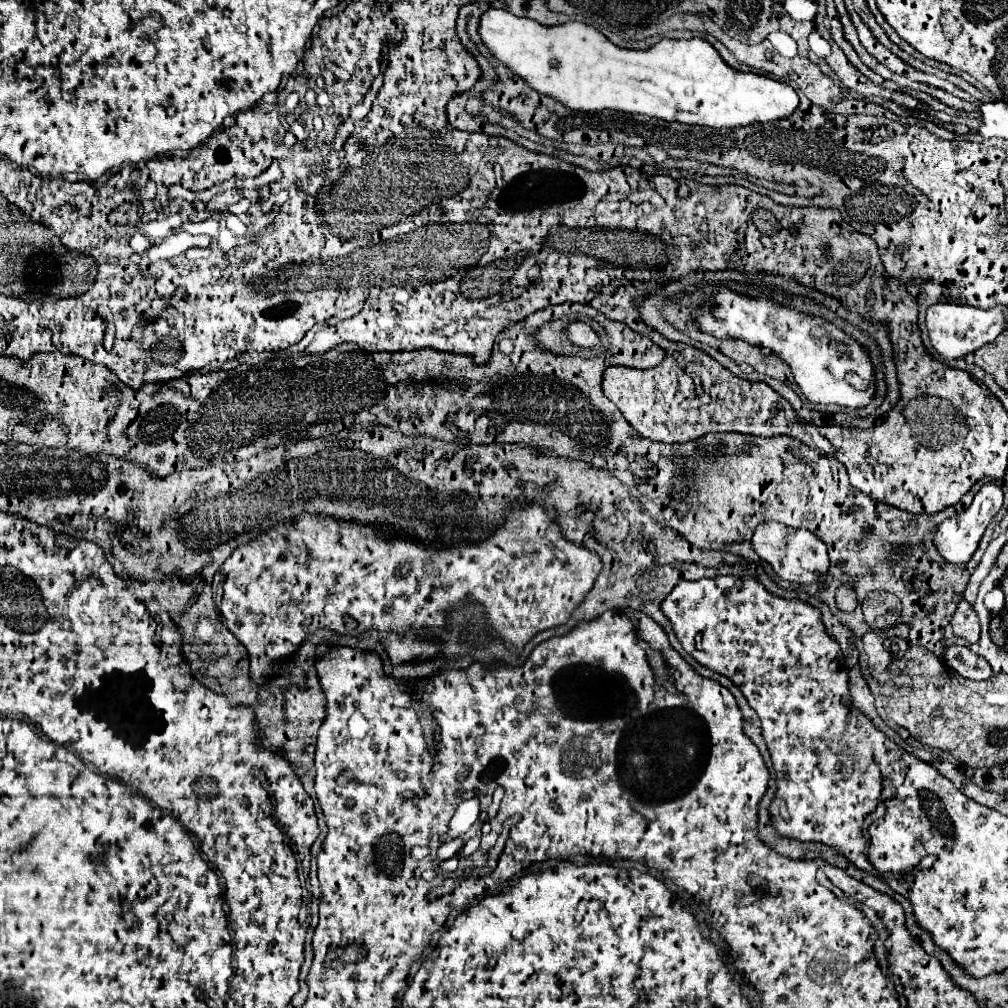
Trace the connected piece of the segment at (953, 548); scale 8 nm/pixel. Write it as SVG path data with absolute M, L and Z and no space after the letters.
M985 484L979 494L973 498L971 506L963 512L959 512L957 516L953 518L947 518L943 520L941 524L937 524L935 528L935 536L933 536L933 544L937 548L937 552L951 564L963 564L963 562L969 562L973 552L977 550L979 546L979 540L987 528L987 524L991 522L991 518L999 512L1003 504L1003 492L997 484Z

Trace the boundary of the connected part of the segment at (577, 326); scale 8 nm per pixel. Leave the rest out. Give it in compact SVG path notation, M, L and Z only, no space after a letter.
M571 322L567 328L567 336L573 344L577 346L585 346L585 348L593 348L599 344L599 336L591 330L591 326L587 326L585 322Z

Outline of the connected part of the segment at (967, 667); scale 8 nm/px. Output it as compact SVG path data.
M947 646L945 662L965 678L985 680L993 674L991 666L981 656L977 656L973 650L965 646Z

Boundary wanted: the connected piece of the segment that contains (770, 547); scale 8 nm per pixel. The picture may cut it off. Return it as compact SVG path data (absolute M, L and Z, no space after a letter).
M763 522L757 526L753 536L753 550L767 560L777 576L795 584L809 584L823 578L829 570L829 556L825 544L807 530L791 528L781 522Z

